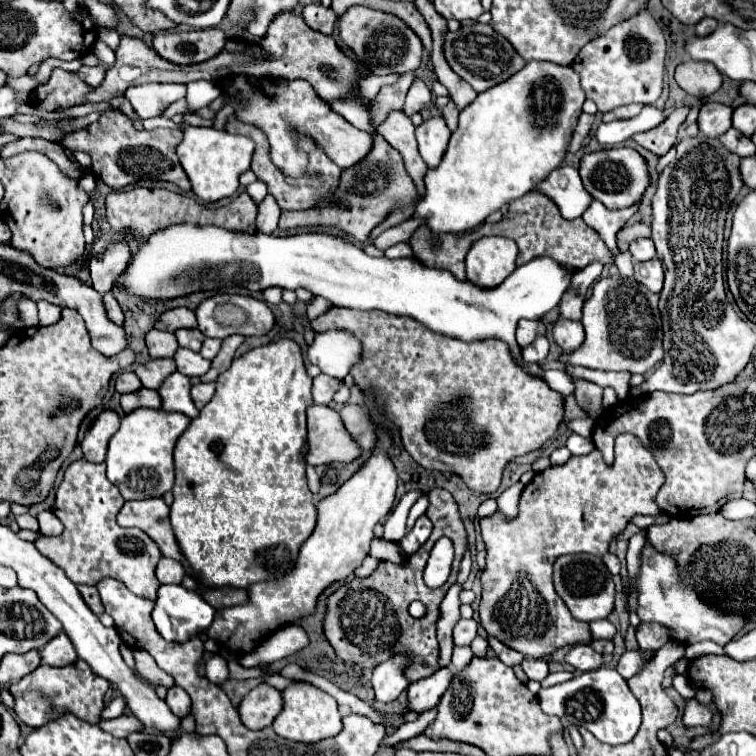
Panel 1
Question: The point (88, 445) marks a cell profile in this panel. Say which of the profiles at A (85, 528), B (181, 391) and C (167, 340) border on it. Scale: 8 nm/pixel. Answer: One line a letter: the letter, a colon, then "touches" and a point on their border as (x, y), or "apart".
A: touches (93, 462)
B: apart
C: apart

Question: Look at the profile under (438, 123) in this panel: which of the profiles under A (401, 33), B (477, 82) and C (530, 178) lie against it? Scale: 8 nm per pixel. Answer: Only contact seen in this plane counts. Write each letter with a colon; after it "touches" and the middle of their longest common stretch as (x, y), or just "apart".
A: apart
B: apart
C: touches (443, 153)

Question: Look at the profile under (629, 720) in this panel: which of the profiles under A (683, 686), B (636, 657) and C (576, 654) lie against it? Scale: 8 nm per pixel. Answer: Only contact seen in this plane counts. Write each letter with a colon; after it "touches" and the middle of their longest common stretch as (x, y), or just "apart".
A: apart
B: touches (620, 674)
C: touches (590, 670)

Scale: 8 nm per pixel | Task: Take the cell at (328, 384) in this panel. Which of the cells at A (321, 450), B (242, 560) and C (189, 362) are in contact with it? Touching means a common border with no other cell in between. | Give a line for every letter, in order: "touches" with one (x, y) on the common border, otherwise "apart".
A: touches (320, 404)
B: touches (311, 391)
C: apart

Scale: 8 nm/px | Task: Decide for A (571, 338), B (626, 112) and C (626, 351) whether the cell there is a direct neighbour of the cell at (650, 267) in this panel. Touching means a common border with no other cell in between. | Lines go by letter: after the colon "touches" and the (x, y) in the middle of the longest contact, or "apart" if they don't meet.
A: apart
B: apart
C: touches (644, 285)

